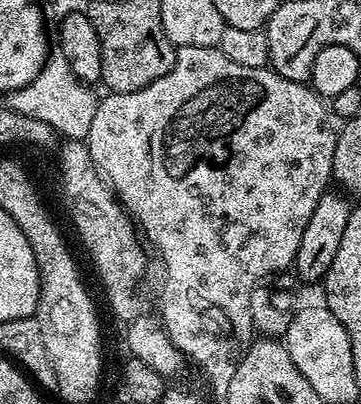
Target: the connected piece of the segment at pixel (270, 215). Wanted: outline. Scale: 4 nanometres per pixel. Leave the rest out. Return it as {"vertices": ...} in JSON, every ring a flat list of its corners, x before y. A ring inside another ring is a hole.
{"vertices":[[213,46,178,47,173,68,161,76,161,80,153,80,153,84,137,92,108,93,106,97,99,98,99,107,93,116,93,124,89,124,85,139,91,165,109,183,116,199,137,223,142,237,155,245,155,250,163,261,163,295,159,298,157,314,167,331,167,338,181,351,184,359,191,361,192,358,203,369,203,374,209,381,219,382,220,387,226,388,235,371,235,363,253,338,249,308,251,294,270,274,275,274,286,266,288,269,294,263,297,248,301,248,301,236,305,236,305,224,309,224,313,208,317,208,324,194,328,193,337,133,336,127,331,127,328,103,310,85,285,80,285,76,270,68,244,68,241,64,233,64,229,56]]}

